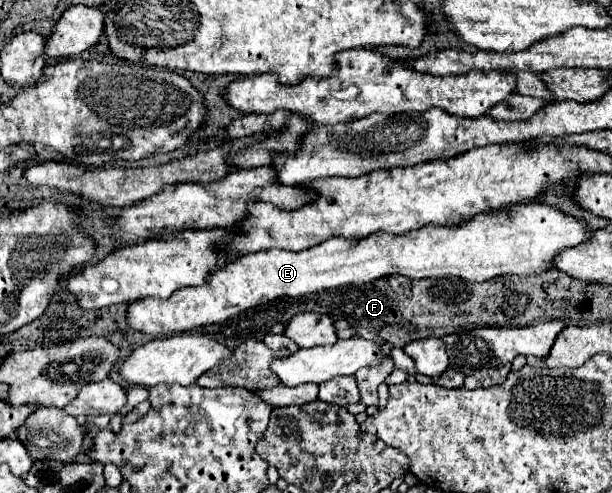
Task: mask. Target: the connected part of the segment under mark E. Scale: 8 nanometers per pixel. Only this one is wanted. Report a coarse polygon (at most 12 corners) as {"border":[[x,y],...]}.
{"border":[[520,204],[302,252],[232,258],[202,286],[128,304],[168,336],[282,296],[402,274],[538,274],[592,236]]}

